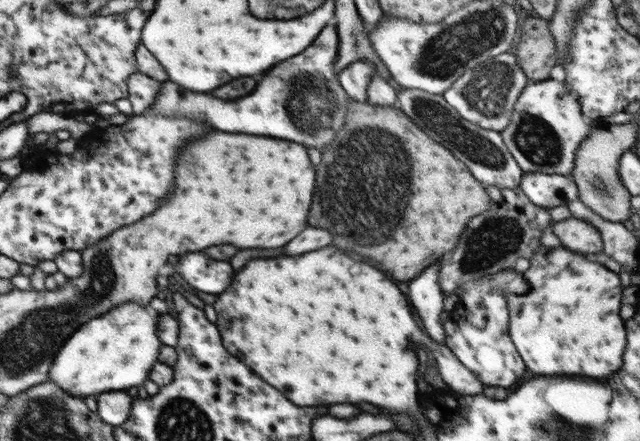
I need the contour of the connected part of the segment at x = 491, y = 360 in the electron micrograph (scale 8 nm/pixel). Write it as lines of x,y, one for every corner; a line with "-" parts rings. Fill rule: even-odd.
505,269
459,286
463,295
454,311
450,312
445,345
452,350
461,365
477,375
484,386
502,386
507,389
525,372
525,366
508,334
507,298
509,294
523,294
527,290
525,282
523,273

